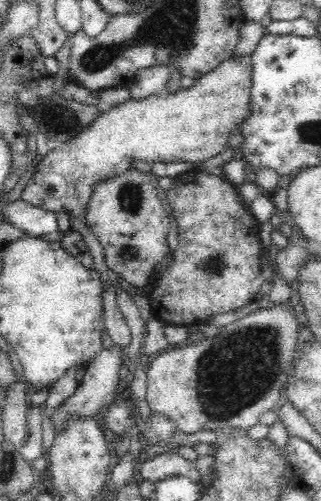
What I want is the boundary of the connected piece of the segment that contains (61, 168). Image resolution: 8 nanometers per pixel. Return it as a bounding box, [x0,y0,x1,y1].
[22,56,250,216]

